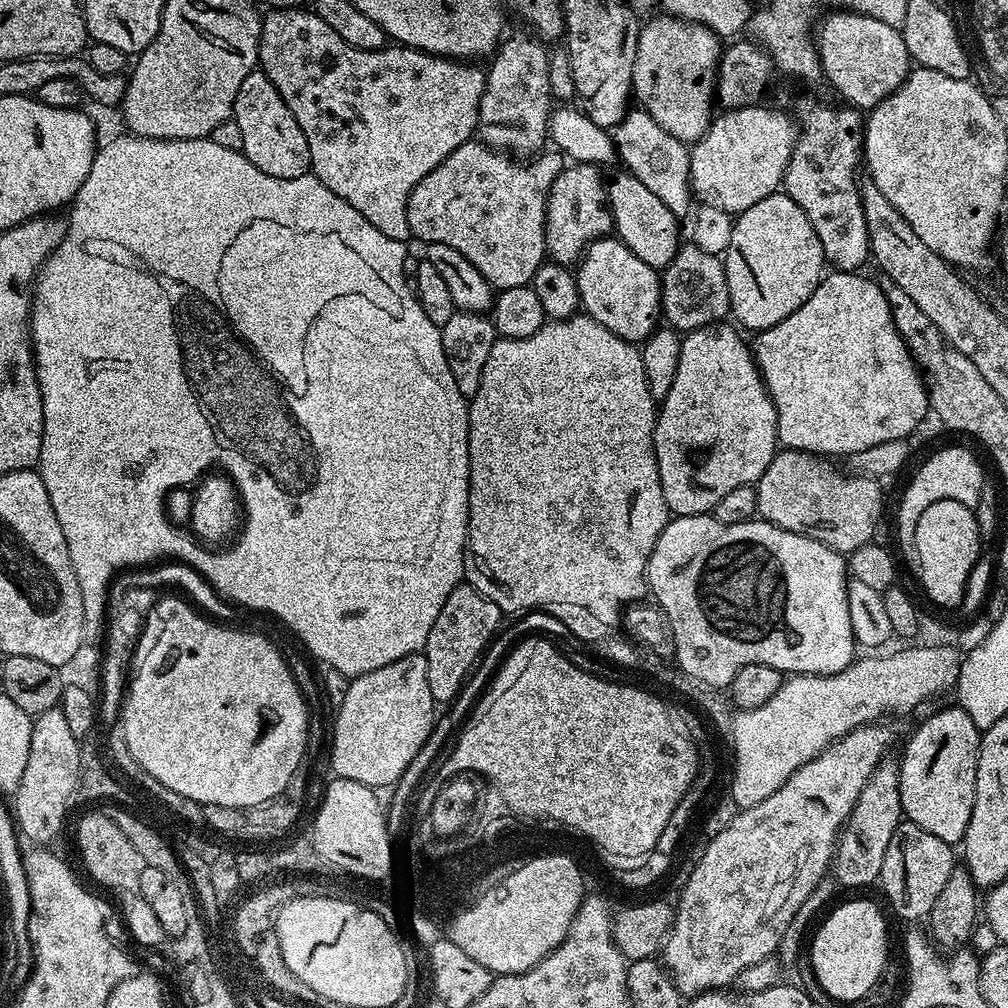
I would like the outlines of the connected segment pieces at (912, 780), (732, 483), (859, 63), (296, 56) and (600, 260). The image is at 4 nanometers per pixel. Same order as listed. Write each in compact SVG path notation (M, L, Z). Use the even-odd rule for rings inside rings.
M951 707L926 717L917 726L898 763L900 811L907 823L922 826L922 830L930 830L934 838L942 838L942 842L956 846L963 841L974 810L982 729L974 726L974 718L970 718L966 710Z
M731 323L696 328L680 341L678 374L674 386L659 401L652 441L662 482L662 494L672 516L702 516L711 513L729 490L755 485L778 451L776 407L754 359L753 349L735 332Z
M851 10L840 12L822 24L814 40L818 68L824 71L825 78L844 99L841 101L845 105L857 110L871 110L902 86L910 71L910 57L901 29Z
M303 7L274 8L263 17L260 26L258 64L268 75L270 82L274 82L278 94L282 94L282 102L286 102L286 106L290 106L290 114L294 114L294 122L298 122L298 126L302 126L302 134L306 134L306 142L310 146L311 175L317 176L330 190L334 190L334 194L338 194L338 198L342 198L342 202L350 202L350 206L354 206L354 210L358 210L358 214L362 214L362 218L366 218L366 222L370 222L370 226L382 230L382 234L386 234L386 238L408 240L412 236L412 231L410 222L406 218L406 206L414 186L418 186L418 182L422 182L422 178L426 178L426 174L430 174L430 170L434 170L434 166L438 166L447 156L454 154L454 150L458 150L458 146L462 146L467 140L473 139L477 135L485 69L483 67L475 68L472 65L475 63L472 62L461 62L459 59L446 56L434 56L431 52L422 51L421 48L385 46L378 50L358 50L354 46L342 42L342 38L338 38L338 34L334 34L334 30L330 30L330 26L326 22L322 22L320 16Z
M619 238L593 241L578 260L575 269L578 294L583 311L593 316L618 338L639 345L656 331L662 320L660 276L657 269L646 266Z

